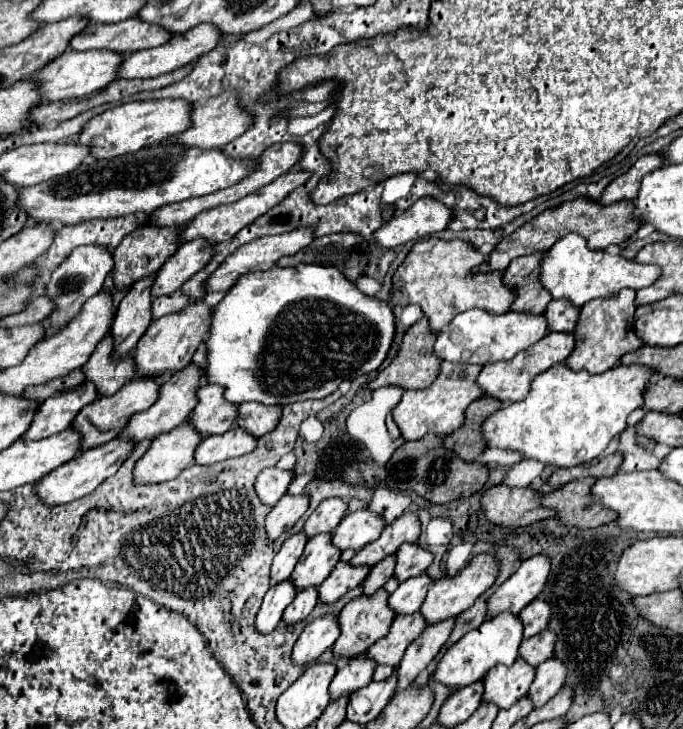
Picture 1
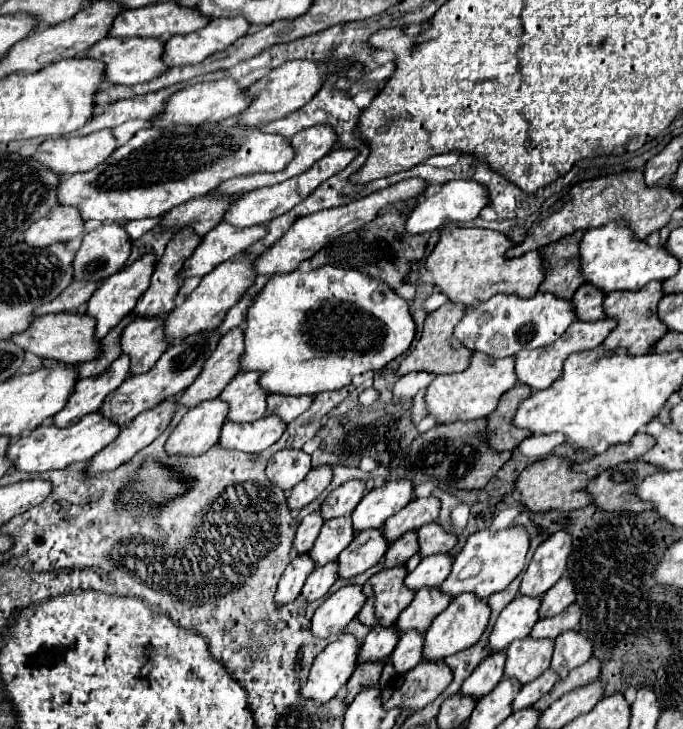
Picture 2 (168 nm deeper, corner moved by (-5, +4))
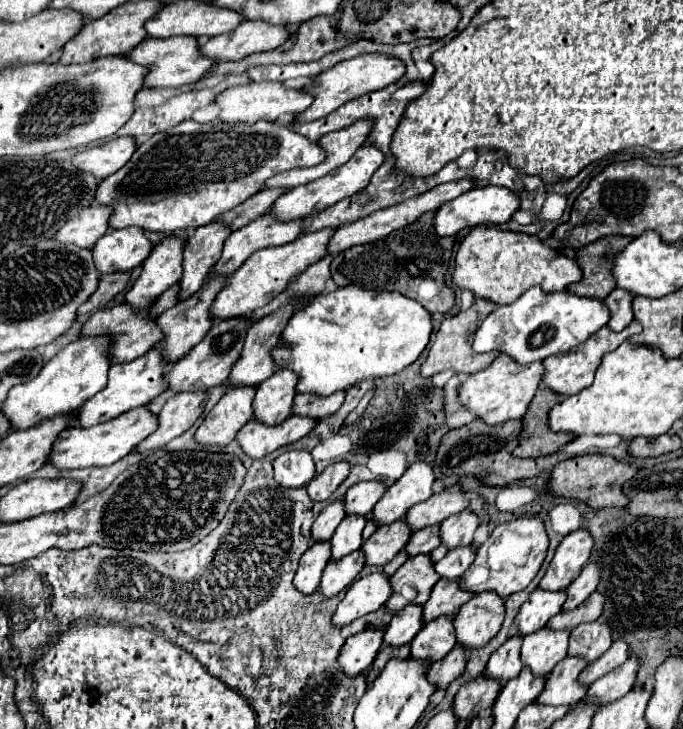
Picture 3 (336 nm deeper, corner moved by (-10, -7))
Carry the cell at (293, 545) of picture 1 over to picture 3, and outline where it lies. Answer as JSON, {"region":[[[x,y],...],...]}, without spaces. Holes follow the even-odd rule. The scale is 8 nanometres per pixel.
{"region":[[[332,501],[314,521],[312,525],[312,541],[328,541],[336,527],[340,525],[340,521],[346,517],[344,513],[344,505],[342,501]]]}

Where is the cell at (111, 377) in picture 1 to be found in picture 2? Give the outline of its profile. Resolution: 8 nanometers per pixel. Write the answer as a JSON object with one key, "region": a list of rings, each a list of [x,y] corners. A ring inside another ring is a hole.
{"region":[[[139,316],[125,328],[121,348],[123,354],[131,356],[131,374],[147,372],[161,358],[163,350],[169,348],[163,326],[161,318]]]}

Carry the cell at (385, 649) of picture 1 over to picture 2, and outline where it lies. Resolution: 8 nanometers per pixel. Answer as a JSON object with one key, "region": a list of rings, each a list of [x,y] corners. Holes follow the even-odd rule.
{"region":[[[421,588],[415,600],[401,612],[395,626],[399,628],[401,634],[411,628],[425,632],[431,626],[433,618],[441,614],[451,600],[453,600],[451,594],[441,592],[441,588]]]}

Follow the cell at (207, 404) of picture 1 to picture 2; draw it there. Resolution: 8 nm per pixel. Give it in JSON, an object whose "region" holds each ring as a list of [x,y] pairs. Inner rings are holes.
{"region":[[[241,372],[221,392],[221,400],[229,402],[231,422],[253,422],[267,414],[267,390],[259,386],[259,372]]]}

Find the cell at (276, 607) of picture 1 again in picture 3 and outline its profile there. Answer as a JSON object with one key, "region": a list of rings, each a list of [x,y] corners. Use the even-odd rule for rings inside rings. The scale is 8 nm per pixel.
{"region":[[[314,543],[300,559],[296,577],[294,577],[294,587],[302,595],[312,595],[318,589],[322,571],[326,563],[330,561],[330,543]]]}

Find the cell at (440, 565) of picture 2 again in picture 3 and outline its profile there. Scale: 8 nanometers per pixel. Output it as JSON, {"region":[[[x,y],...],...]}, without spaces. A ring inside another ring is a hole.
{"region":[[[468,545],[468,547],[456,547],[452,551],[446,553],[444,559],[440,559],[434,569],[442,579],[460,579],[460,575],[468,569],[468,565],[472,563],[472,557],[476,553],[476,547]]]}

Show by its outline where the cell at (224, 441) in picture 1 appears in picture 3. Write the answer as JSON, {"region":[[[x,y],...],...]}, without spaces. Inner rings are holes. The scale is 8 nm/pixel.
{"region":[[[292,415],[284,423],[268,427],[256,421],[248,421],[236,435],[238,445],[242,451],[252,457],[260,459],[264,455],[270,455],[272,451],[278,451],[280,447],[286,447],[298,439],[302,439],[312,427],[316,425],[314,419]]]}

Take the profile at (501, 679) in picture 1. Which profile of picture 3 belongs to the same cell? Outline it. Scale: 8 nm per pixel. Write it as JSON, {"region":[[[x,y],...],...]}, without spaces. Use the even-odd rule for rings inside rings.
{"region":[[[540,629],[532,635],[526,635],[522,641],[520,659],[522,665],[532,671],[536,677],[546,677],[560,659],[566,657],[568,631],[548,631]]]}

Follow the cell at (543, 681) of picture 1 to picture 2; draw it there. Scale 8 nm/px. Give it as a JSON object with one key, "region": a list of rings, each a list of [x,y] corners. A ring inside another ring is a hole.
{"region":[[[567,630],[557,636],[551,668],[563,678],[569,670],[593,656],[593,642],[581,630]]]}

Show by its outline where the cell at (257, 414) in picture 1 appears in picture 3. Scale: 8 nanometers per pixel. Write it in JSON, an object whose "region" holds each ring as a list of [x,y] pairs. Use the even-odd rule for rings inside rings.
{"region":[[[338,391],[336,395],[328,395],[324,399],[316,397],[316,395],[296,395],[294,405],[292,405],[292,415],[312,417],[312,419],[320,421],[320,419],[336,413],[342,403],[344,403],[344,391]]]}

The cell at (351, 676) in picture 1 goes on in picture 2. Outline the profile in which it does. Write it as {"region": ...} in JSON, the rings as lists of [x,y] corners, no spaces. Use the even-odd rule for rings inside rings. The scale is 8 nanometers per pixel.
{"region":[[[381,626],[381,628],[373,628],[365,642],[361,644],[361,652],[359,652],[359,662],[369,662],[369,660],[383,660],[387,658],[393,648],[399,642],[399,632],[397,626]]]}

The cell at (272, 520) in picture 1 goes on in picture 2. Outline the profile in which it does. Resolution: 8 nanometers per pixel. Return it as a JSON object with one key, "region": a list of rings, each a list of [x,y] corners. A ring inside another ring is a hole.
{"region":[[[323,464],[323,466],[315,466],[309,470],[309,474],[305,476],[303,482],[299,482],[293,490],[291,496],[287,500],[291,510],[299,510],[303,506],[307,506],[309,502],[313,502],[329,484],[331,484],[331,466]]]}

